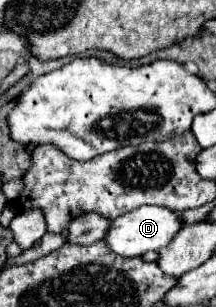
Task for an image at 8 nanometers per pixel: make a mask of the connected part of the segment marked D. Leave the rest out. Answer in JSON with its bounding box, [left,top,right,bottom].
[105,206,183,256]

